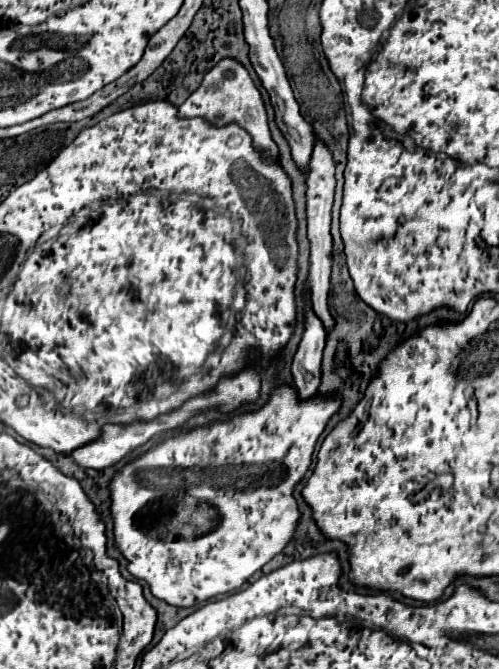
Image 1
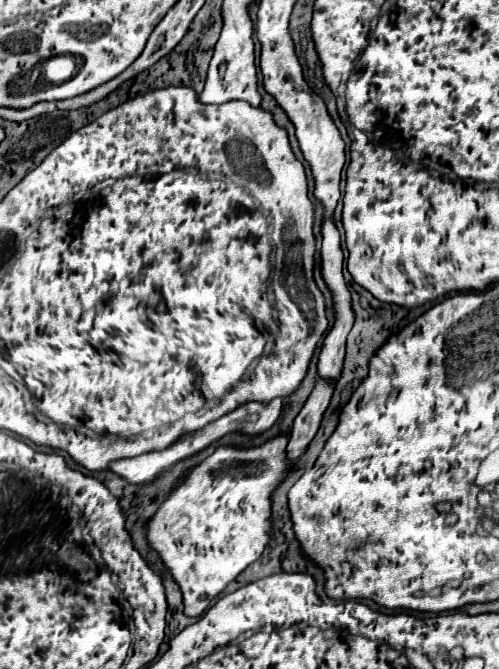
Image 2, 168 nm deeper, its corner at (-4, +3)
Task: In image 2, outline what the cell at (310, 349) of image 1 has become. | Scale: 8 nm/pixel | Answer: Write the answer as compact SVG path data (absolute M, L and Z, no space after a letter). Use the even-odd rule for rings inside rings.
M317 377L311 395L307 397L303 409L299 411L299 415L293 421L293 429L291 429L289 445L287 445L289 459L295 461L305 453L307 445L311 443L313 435L319 429L319 423L321 423L321 417L329 405L333 387L335 387L333 383L321 383L321 377Z

